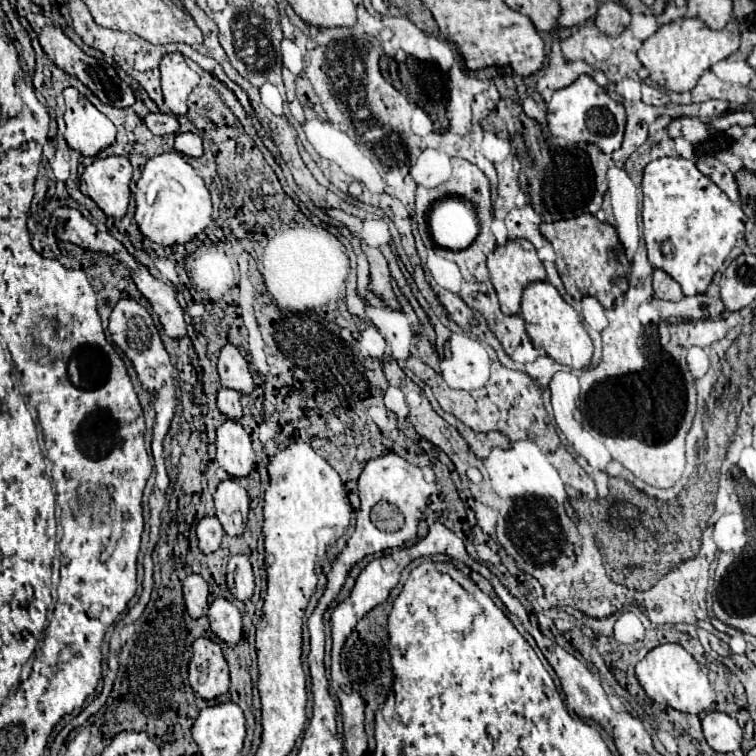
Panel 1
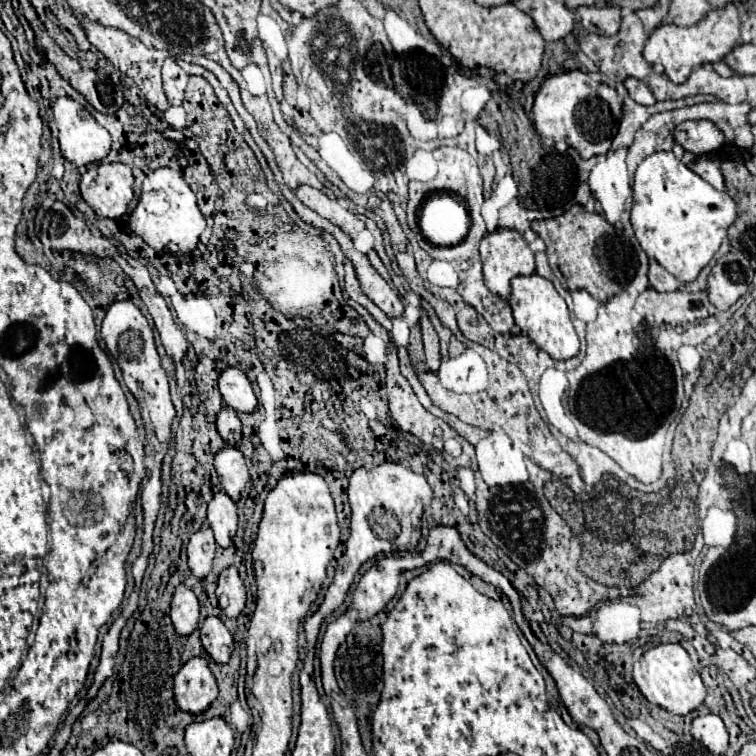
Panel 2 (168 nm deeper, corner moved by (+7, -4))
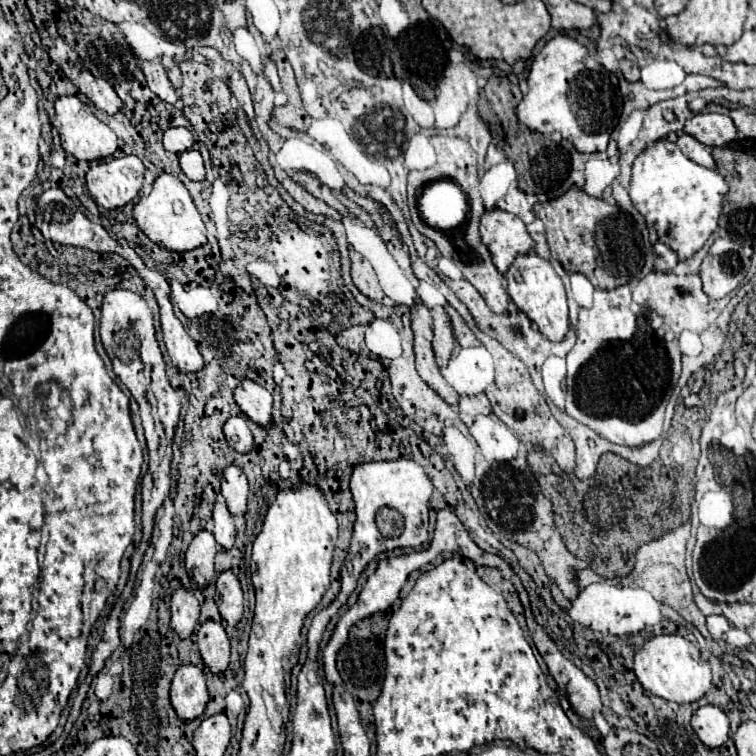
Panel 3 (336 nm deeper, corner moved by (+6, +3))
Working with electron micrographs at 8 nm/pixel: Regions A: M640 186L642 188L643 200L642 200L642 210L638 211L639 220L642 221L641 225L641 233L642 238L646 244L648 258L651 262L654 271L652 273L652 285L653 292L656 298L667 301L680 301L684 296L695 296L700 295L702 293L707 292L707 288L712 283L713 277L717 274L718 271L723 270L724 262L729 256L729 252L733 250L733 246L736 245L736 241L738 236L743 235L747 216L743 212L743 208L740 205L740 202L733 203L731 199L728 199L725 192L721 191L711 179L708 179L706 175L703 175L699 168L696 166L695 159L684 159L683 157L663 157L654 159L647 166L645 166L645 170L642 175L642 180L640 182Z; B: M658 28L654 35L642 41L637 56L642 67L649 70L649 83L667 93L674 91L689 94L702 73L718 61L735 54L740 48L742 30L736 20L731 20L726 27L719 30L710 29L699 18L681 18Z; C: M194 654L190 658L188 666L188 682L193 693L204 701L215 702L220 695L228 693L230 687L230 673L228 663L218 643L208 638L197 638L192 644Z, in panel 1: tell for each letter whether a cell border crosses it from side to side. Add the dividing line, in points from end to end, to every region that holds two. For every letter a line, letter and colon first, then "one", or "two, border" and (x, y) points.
A: two, border (654, 268), (664, 270), (679, 285), (684, 295)
B: one
C: one

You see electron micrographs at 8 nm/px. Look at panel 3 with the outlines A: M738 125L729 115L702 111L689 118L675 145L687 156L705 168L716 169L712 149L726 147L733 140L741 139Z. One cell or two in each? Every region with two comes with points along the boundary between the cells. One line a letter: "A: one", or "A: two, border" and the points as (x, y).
A: two, border (681, 132), (692, 135), (712, 148)

